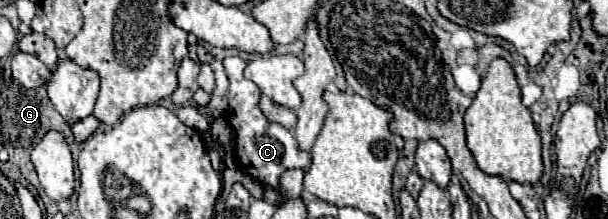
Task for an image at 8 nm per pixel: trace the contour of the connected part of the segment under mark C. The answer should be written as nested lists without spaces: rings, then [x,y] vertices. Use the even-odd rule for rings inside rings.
[[[225,57],[223,65],[225,65],[225,73],[229,77],[229,93],[227,93],[229,107],[225,111],[225,119],[235,129],[237,153],[241,157],[241,163],[243,163],[245,171],[253,179],[259,179],[267,187],[277,187],[279,185],[279,175],[283,175],[283,171],[287,171],[287,169],[307,171],[307,167],[311,167],[311,155],[307,151],[299,149],[299,143],[297,143],[295,135],[289,129],[285,129],[277,123],[271,123],[259,111],[257,103],[259,103],[261,91],[259,91],[259,87],[255,87],[255,83],[251,83],[243,75],[243,69],[247,67],[247,61],[243,61],[239,57]]]

